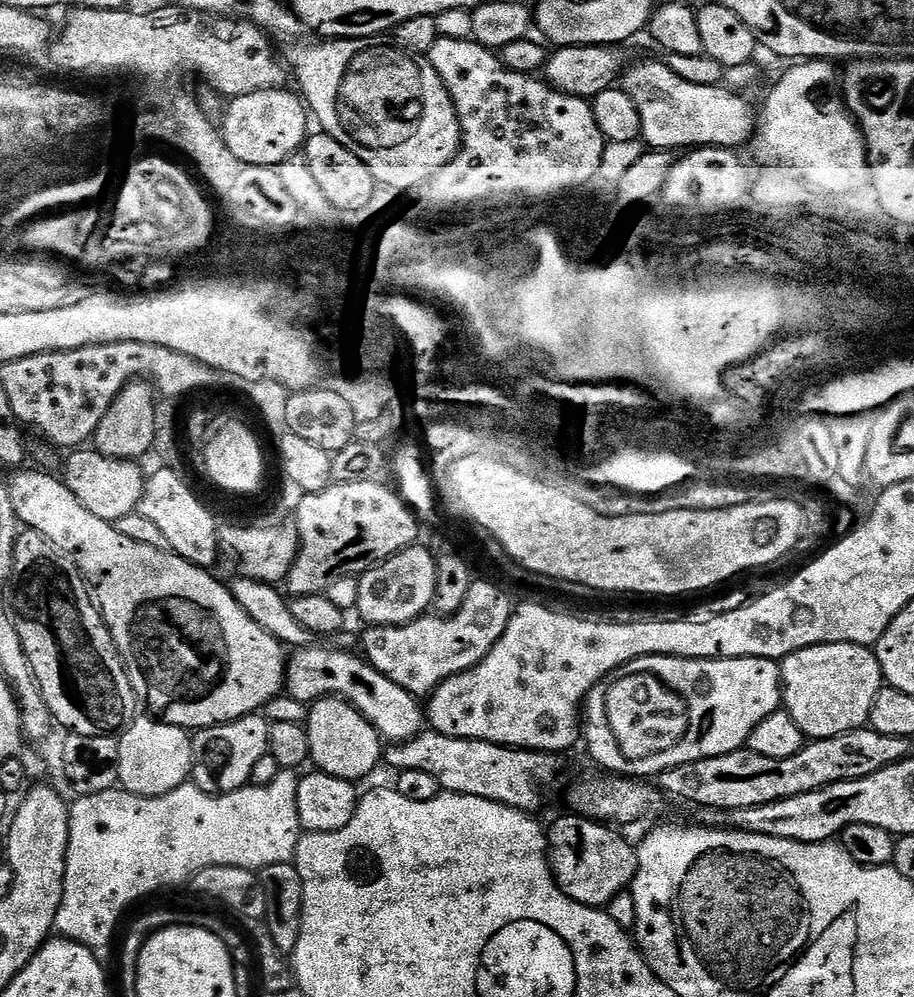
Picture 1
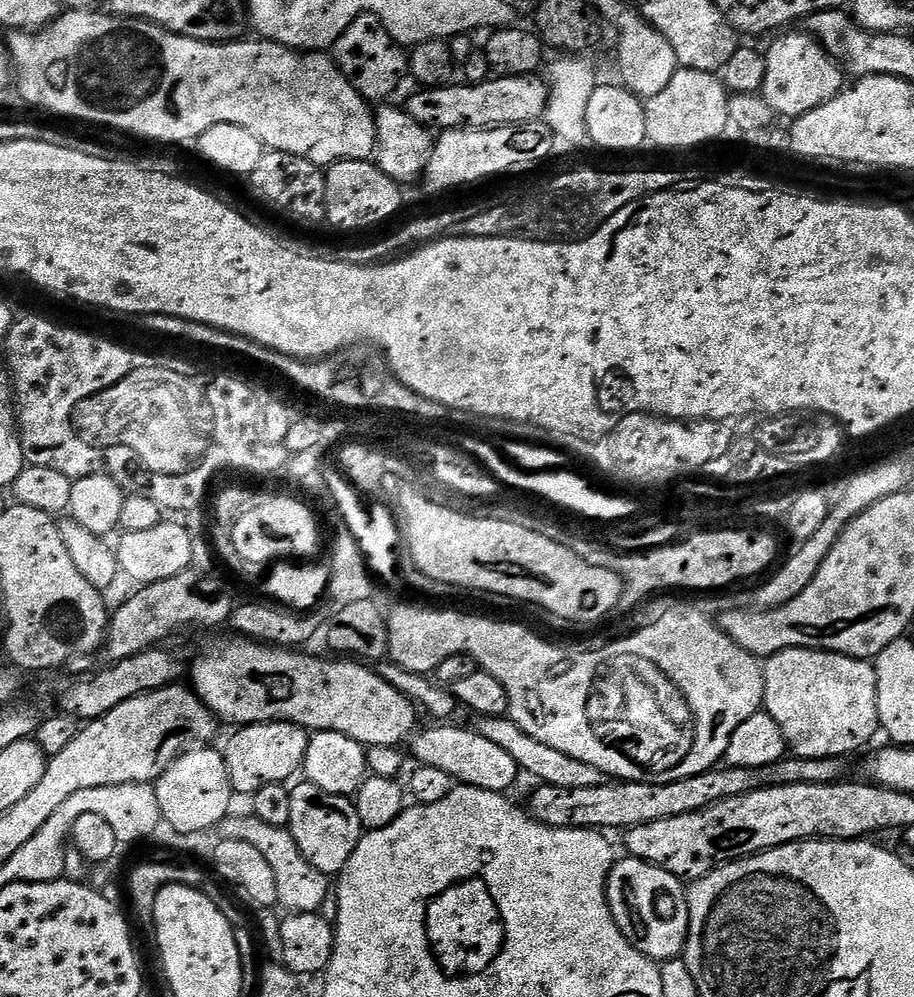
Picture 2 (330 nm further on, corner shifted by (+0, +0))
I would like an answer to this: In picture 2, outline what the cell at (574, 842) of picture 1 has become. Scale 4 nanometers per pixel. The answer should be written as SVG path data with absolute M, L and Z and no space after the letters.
M620 858L608 875L608 905L618 930L644 956L663 962L683 953L688 937L685 881L645 860Z

